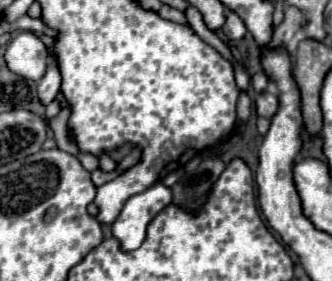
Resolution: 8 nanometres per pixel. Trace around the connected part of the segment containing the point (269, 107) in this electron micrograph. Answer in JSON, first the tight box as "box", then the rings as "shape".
{"box":[256,92,278,120],"shape":[[[268,92],[260,94],[256,98],[256,110],[258,110],[258,116],[270,120],[278,112],[278,98],[274,94],[268,94]]]}

